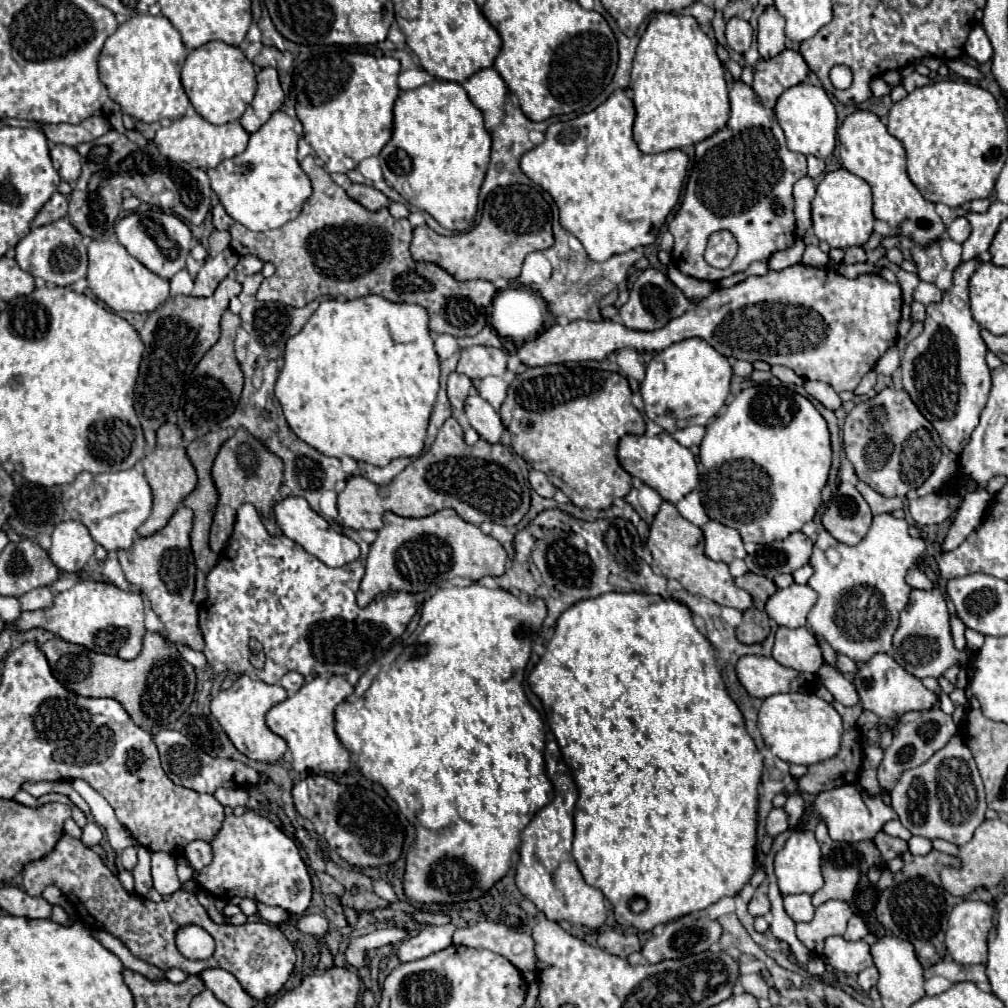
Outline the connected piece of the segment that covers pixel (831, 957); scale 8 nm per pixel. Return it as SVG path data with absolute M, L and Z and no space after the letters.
M827 937L819 957L825 965L849 975L873 965L869 945L865 941L845 941L843 937Z

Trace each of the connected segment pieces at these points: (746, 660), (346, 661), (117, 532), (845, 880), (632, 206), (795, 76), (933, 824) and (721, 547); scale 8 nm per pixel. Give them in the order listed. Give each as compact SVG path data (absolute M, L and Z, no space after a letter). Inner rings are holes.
M745 655L735 665L741 685L751 697L771 697L775 693L809 693L813 689L813 679L801 671L787 669L779 665L773 657Z
M241 505L239 511L237 511L237 519L235 519L235 529L233 529L233 539L231 539L231 549L225 549L219 557L219 563L211 569L209 577L207 577L207 589L209 589L209 597L199 605L199 627L203 631L203 639L205 639L205 657L207 657L207 665L213 669L213 673L225 673L225 671L231 671L231 673L237 673L237 675L249 675L249 677L255 677L255 679L261 679L265 683L279 683L281 677L289 671L297 671L301 675L347 675L353 667L357 669L365 669L367 665L371 665L381 653L385 653L395 639L399 639L407 627L407 623L411 621L411 617L415 615L417 611L417 605L423 601L423 595L411 595L411 593L389 593L389 595L383 595L383 597L377 597L373 601L373 605L367 605L367 607L359 607L355 603L355 593L359 589L359 583L363 579L363 565L359 561L355 563L349 563L349 565L343 565L343 567L337 567L337 569L331 569L327 567L325 563L321 563L317 557L309 555L301 545L297 545L295 541L291 541L289 537L285 535L275 535L271 537L267 533L267 529L263 527L261 523L261 517L257 515L255 507L253 505ZM249 639L259 639L259 643L263 645L263 651L265 651L265 667L263 669L255 669L251 663L249 663L249 657L251 657L251 651L249 651Z
M135 469L117 473L81 473L71 485L63 487L63 507L71 515L87 525L91 537L107 551L129 549L137 537L137 527L151 513L151 487L147 479Z
M817 825L815 827L815 837L817 837L817 843L821 845L821 853L823 853L823 865L821 865L821 871L823 871L823 879L825 879L825 885L813 893L813 905L819 907L821 903L829 901L829 899L839 899L839 901L849 901L853 897L853 891L859 883L859 877L861 877L861 871L869 871L873 865L877 869L883 867L883 857L879 853L879 849L873 845L873 841L859 841L859 843L837 843L829 837L825 825Z
M615 89L595 111L575 117L573 121L551 123L545 131L545 141L521 157L521 171L553 197L559 207L559 223L581 241L591 261L605 261L611 255L651 245L679 201L689 157L679 149L659 155L641 153L633 141L633 119L633 101L623 89Z
M785 49L781 55L767 61L759 61L755 65L753 89L759 95L761 103L767 109L773 109L779 95L785 89L803 83L807 75L809 75L809 67L805 65L801 53Z
M961 735L951 737L951 741L923 765L907 769L895 783L891 799L899 821L913 835L945 839L955 845L963 845L973 837L975 829L985 821L987 811L979 769Z
M709 521L707 525L703 525L703 533L705 555L711 557L713 561L723 561L729 565L733 559L745 559L747 553L743 549L743 541L737 529L725 527L717 521Z

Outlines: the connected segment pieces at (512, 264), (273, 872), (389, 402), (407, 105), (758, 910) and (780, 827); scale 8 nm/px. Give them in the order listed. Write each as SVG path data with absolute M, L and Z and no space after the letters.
M529 185L497 187L483 205L481 221L461 235L437 235L427 225L413 229L411 255L415 261L435 263L445 269L457 281L495 281L515 279L521 273L521 265L527 253L541 251L553 245L551 233L551 209L543 195Z
M245 811L241 817L225 817L211 849L213 861L199 871L197 885L213 897L253 897L265 905L283 907L291 915L303 915L309 907L313 883L307 865L303 863L295 841L267 817L255 811Z
M367 295L361 299L353 299L353 301L345 301L345 299L321 301L321 305L311 315L311 319L305 323L305 327L287 341L285 357L283 357L285 365L283 365L283 369L277 377L277 383L275 383L275 397L279 399L279 403L283 407L283 415L287 419L287 425L291 427L291 431L301 441L315 447L319 453L323 453L327 457L339 457L341 459L341 457L349 455L355 461L365 461L365 463L377 465L377 467L385 467L397 457L419 457L423 447L425 447L427 425L429 425L433 403L435 403L435 397L439 391L439 357L435 353L433 339L431 339L431 333L427 329L427 323L429 323L429 317L427 317L425 309L421 309L421 305L391 303L379 295Z
M435 79L411 91L401 91L393 107L393 135L379 153L385 181L401 193L405 201L427 211L441 227L449 231L471 229L477 213L477 195L485 169L489 165L491 135L483 125L483 113L469 101L459 83Z
M761 883L753 895L753 899L749 901L749 913L753 917L757 915L769 915L771 911L771 905L769 905L769 899L767 899L767 883Z
M773 809L773 811L769 813L767 825L765 825L767 835L771 835L771 837L775 839L779 833L787 831L787 827L789 827L789 817L787 817L787 813L785 813L783 809Z

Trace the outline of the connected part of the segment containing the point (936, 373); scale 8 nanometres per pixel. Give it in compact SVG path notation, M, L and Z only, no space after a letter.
M979 257L961 261L953 269L953 287L943 293L939 303L927 305L923 331L919 337L907 343L901 357L903 389L909 393L911 401L917 405L923 417L935 427L941 443L957 455L969 441L973 429L979 425L979 415L991 389L991 375L985 363L987 345L979 335L979 323L969 311L967 291L969 277L975 273L979 261Z

